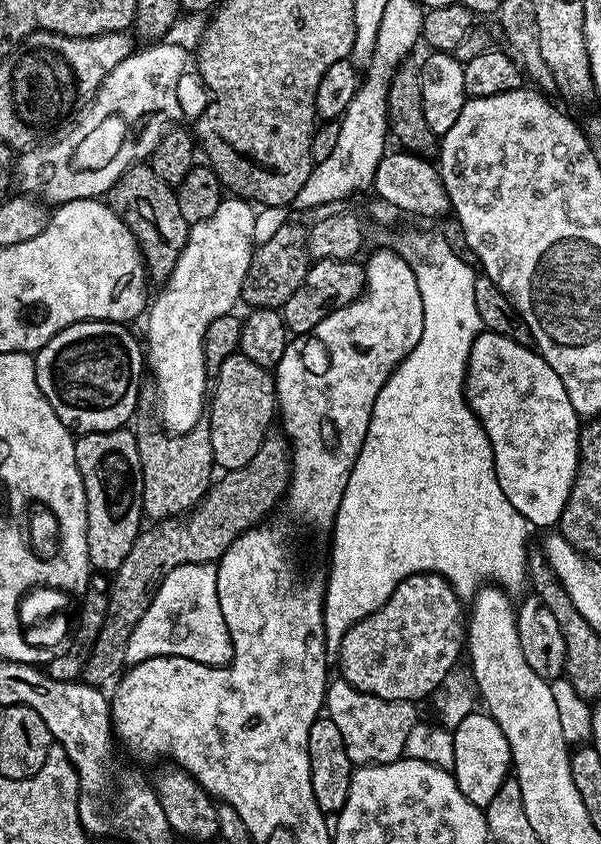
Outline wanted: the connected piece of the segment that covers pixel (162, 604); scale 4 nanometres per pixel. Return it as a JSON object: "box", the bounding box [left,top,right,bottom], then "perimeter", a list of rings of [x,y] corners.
{"box":[126,563,232,666],"perimeter":[[[215,563],[183,564],[161,580],[146,614],[134,626],[134,634],[130,634],[130,646],[126,646],[129,665],[155,656],[177,656],[193,664],[213,666],[224,666],[231,661],[232,639],[226,630]]]}

